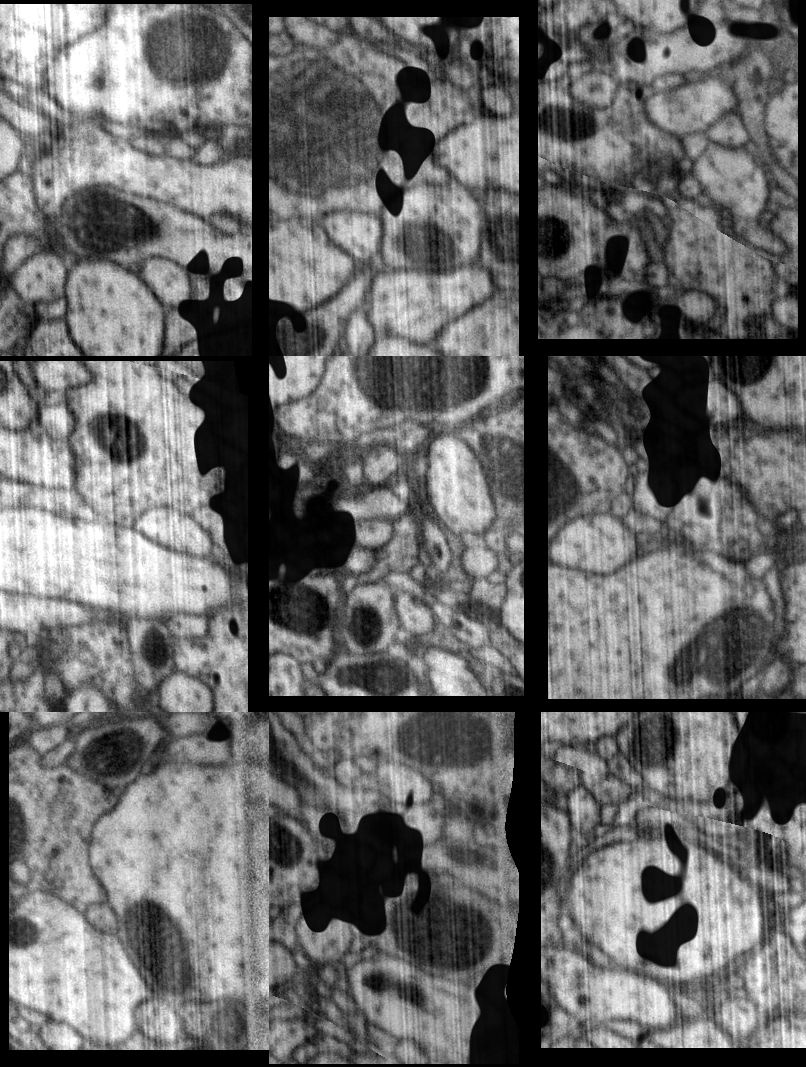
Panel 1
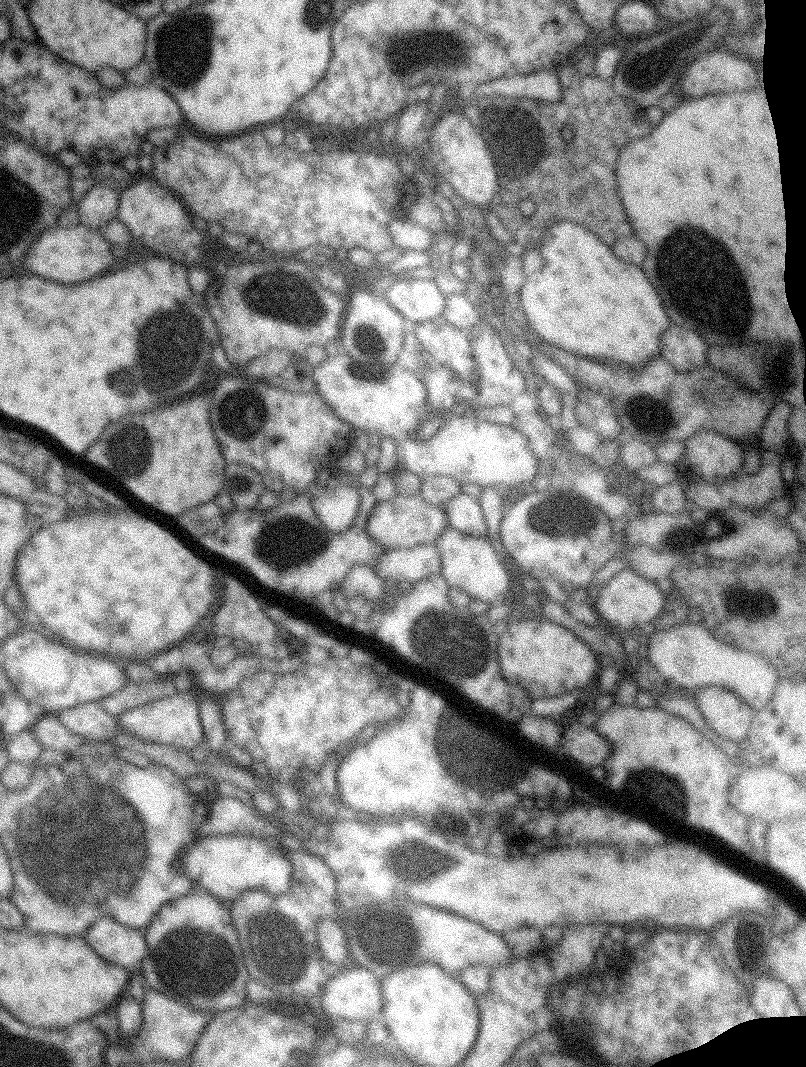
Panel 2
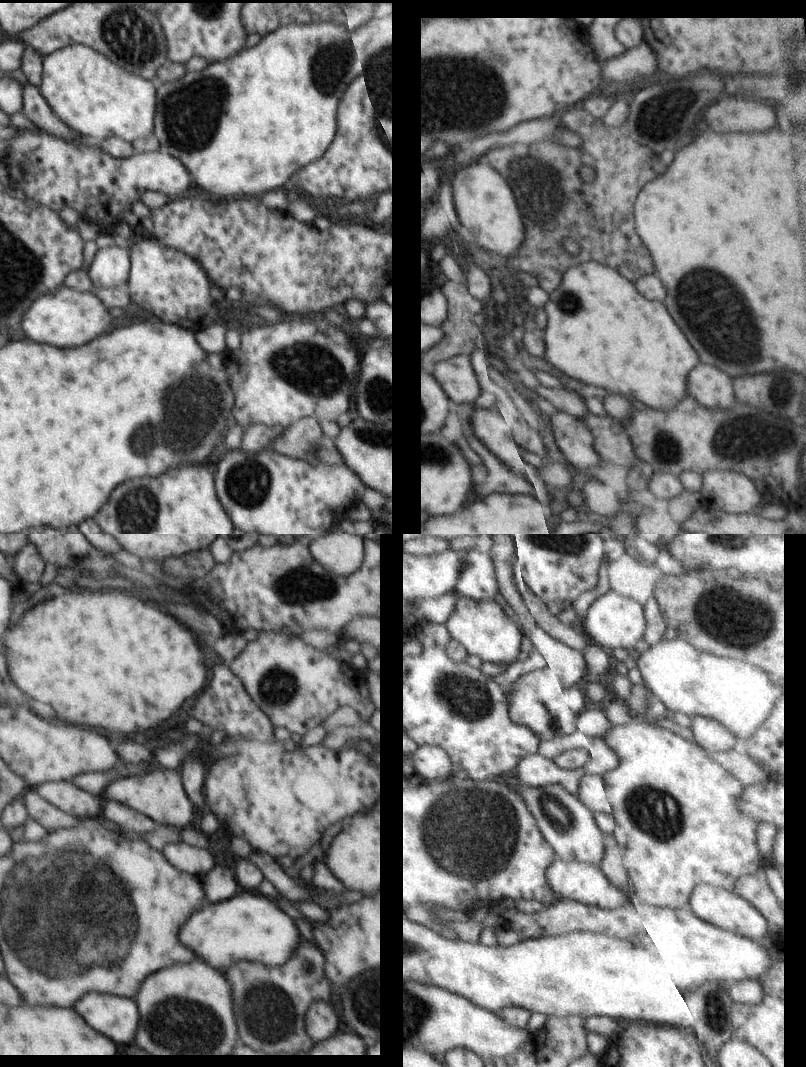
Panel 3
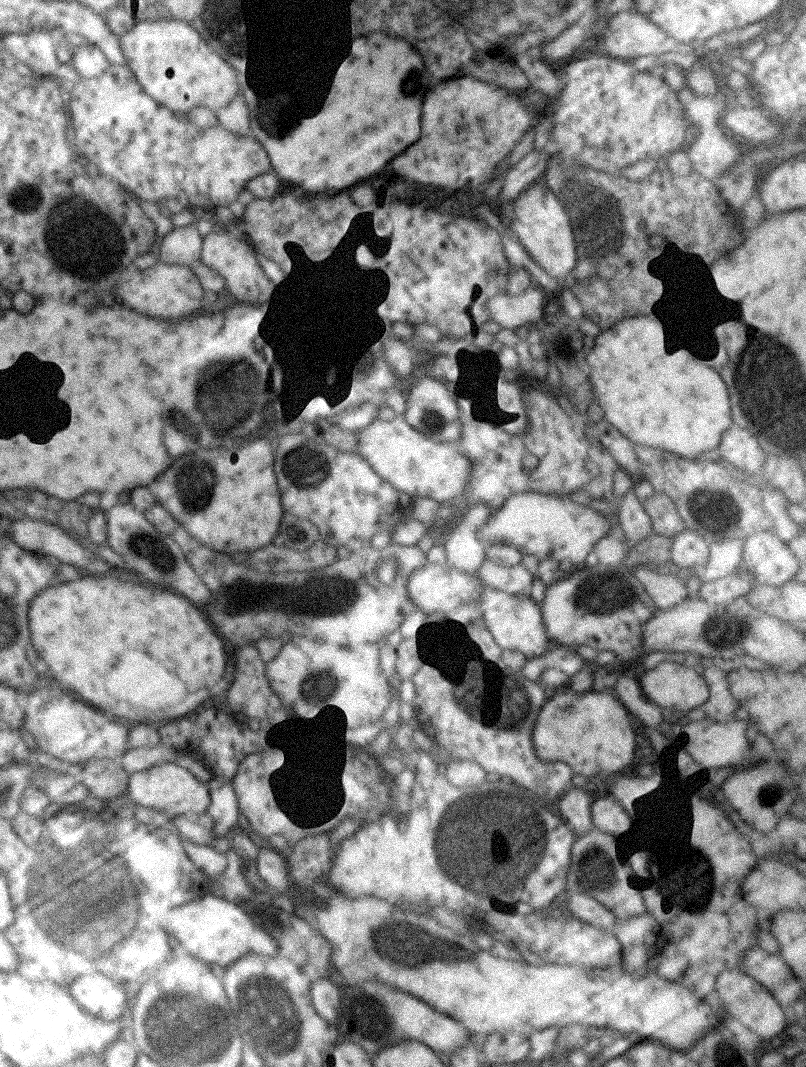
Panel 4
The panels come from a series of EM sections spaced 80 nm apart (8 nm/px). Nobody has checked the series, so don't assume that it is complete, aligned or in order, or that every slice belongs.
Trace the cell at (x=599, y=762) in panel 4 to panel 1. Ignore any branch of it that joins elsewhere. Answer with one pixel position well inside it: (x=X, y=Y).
(x=269, y=964)

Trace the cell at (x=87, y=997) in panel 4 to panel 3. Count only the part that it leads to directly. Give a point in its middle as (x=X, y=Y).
(x=117, y=1018)

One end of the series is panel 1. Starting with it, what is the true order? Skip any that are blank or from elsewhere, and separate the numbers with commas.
1, 3, 2, 4

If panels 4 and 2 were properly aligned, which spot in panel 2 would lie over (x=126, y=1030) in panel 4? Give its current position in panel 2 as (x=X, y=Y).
(x=131, y=977)

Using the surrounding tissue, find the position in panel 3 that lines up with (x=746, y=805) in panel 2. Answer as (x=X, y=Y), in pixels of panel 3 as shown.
(x=735, y=817)

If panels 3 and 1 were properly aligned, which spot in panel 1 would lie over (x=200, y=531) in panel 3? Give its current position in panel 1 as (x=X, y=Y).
(x=717, y=760)

